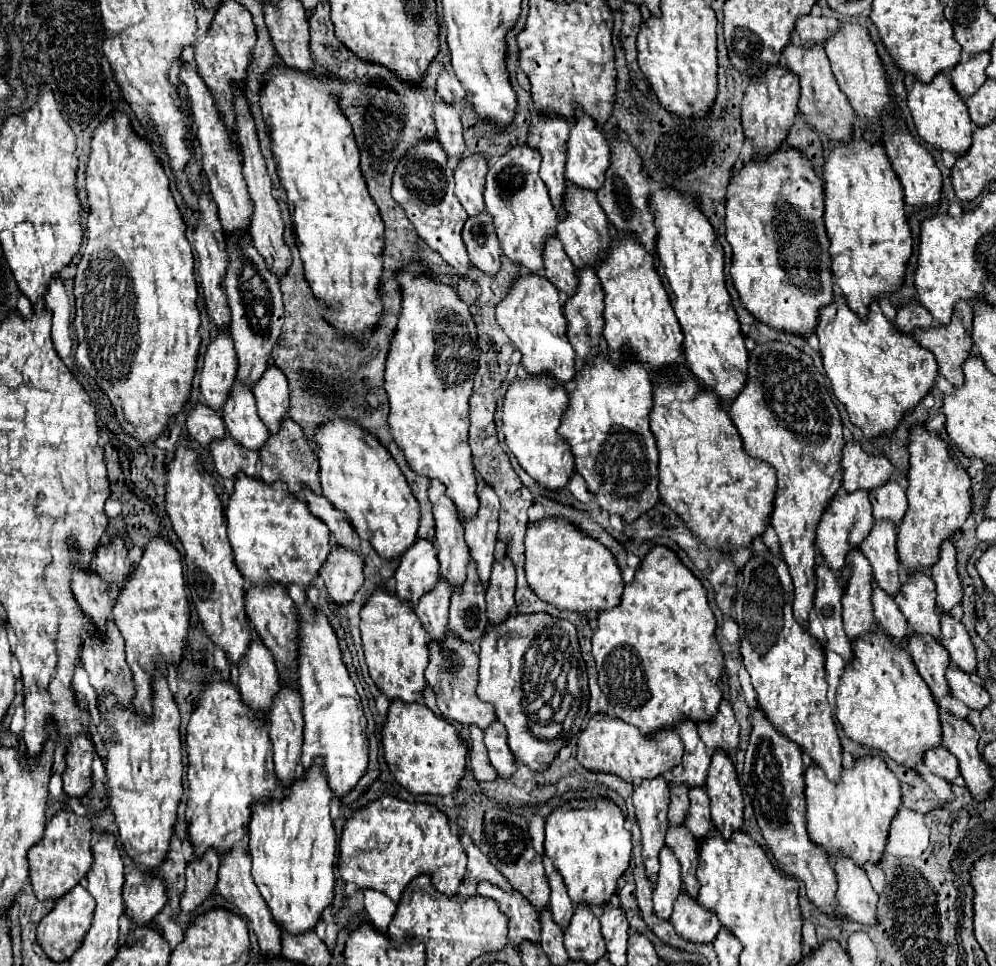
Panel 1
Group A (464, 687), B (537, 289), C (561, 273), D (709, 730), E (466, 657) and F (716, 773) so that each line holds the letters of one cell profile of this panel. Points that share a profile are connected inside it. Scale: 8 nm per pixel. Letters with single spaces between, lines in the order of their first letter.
A E
B
C
D
F

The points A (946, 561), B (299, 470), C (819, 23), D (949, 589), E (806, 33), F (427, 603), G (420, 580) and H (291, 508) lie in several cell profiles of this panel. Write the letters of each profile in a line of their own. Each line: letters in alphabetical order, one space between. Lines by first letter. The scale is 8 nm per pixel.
A D
B
C E
F
G
H

